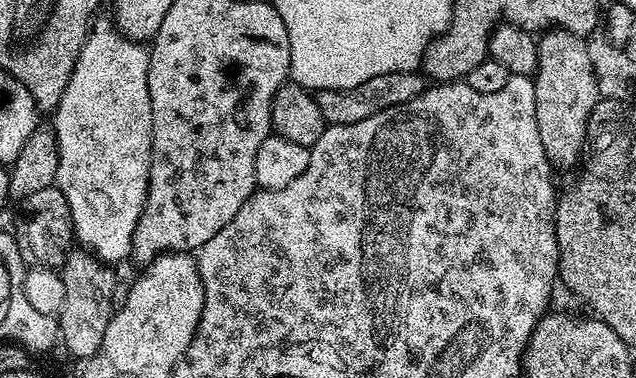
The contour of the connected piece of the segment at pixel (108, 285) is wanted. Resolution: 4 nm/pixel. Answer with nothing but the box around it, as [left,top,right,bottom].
[58,249,116,361]

